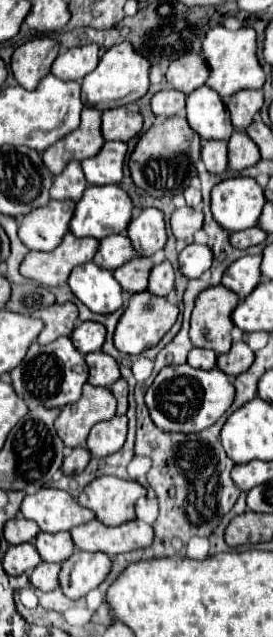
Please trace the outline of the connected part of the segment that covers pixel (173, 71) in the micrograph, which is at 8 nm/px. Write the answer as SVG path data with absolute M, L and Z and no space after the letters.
M187 53L175 59L167 69L167 81L173 89L189 95L209 79L207 61L197 53Z

